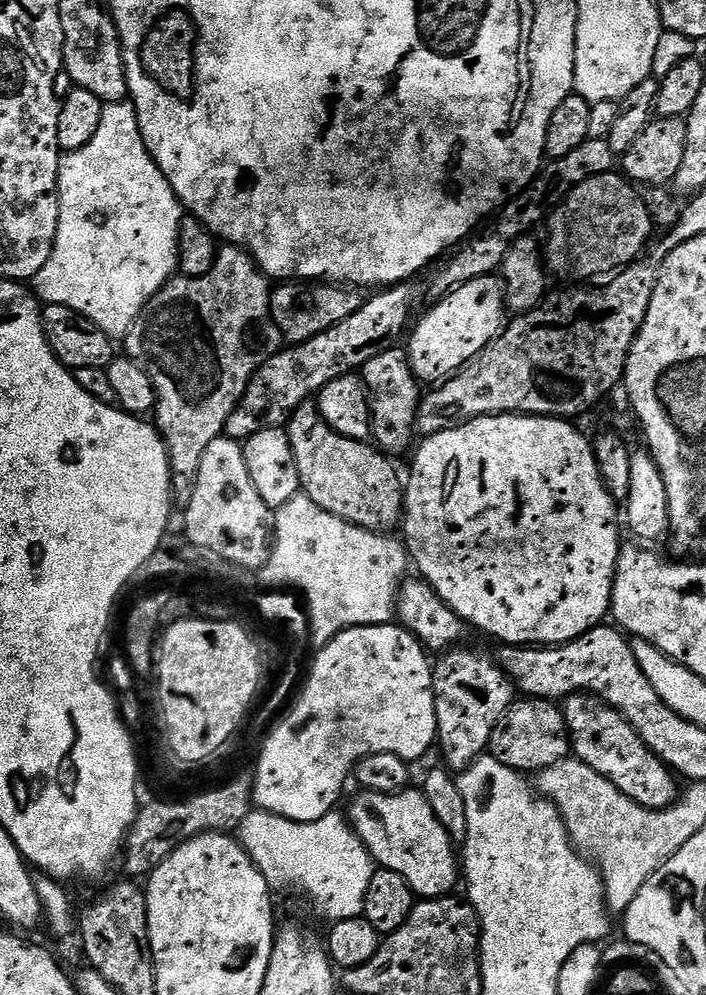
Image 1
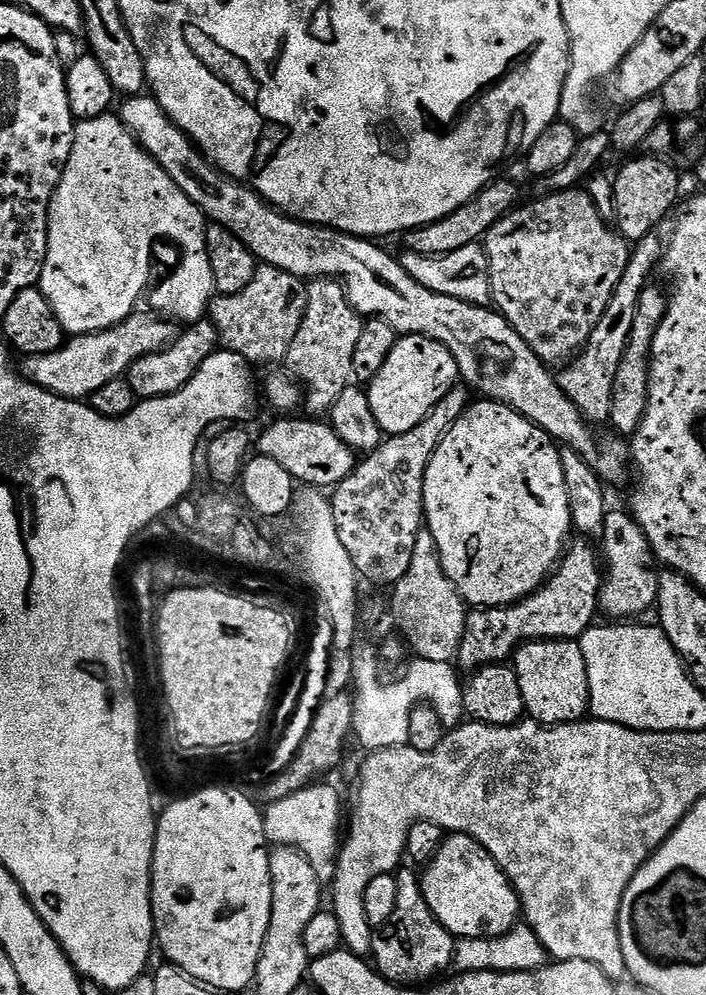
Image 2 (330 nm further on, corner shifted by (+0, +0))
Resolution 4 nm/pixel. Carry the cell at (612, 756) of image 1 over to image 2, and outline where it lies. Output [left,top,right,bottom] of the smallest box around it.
[514,640,590,724]

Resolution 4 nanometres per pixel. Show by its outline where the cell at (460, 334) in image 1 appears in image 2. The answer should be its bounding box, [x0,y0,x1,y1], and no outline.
[366,335,459,436]

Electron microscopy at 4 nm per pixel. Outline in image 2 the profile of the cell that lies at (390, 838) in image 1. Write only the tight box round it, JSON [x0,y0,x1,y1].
[420,832,522,940]

